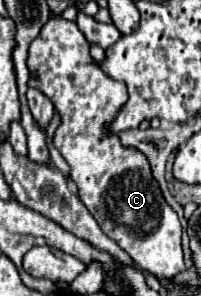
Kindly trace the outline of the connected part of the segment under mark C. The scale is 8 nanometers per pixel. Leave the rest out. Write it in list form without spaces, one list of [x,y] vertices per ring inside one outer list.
[[[50,16],[48,24],[44,24],[40,36],[30,44],[28,50],[28,68],[32,72],[32,78],[28,86],[40,88],[54,104],[54,108],[62,116],[62,124],[58,126],[54,134],[54,146],[60,150],[60,154],[66,158],[70,170],[72,170],[72,182],[78,188],[80,200],[86,204],[90,214],[96,218],[100,228],[106,236],[116,240],[116,244],[132,258],[132,262],[160,278],[160,280],[172,280],[176,274],[184,270],[184,258],[182,258],[182,228],[176,212],[166,204],[162,198],[162,192],[156,184],[156,180],[150,174],[148,160],[144,154],[140,154],[134,148],[124,148],[116,134],[106,130],[106,124],[112,122],[122,108],[122,104],[128,100],[126,84],[116,82],[108,78],[92,60],[90,56],[90,44],[86,42],[84,34],[78,30],[74,22],[62,20],[60,16]]]

